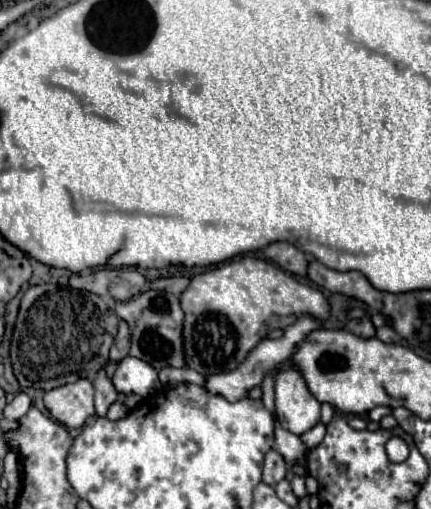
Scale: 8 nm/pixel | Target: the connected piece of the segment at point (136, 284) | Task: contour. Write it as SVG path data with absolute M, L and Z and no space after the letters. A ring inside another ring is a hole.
M105 268L89 276L71 278L71 286L79 290L89 290L89 292L95 290L97 294L109 292L113 300L121 300L121 302L139 294L145 282L147 280L143 274L127 268Z

